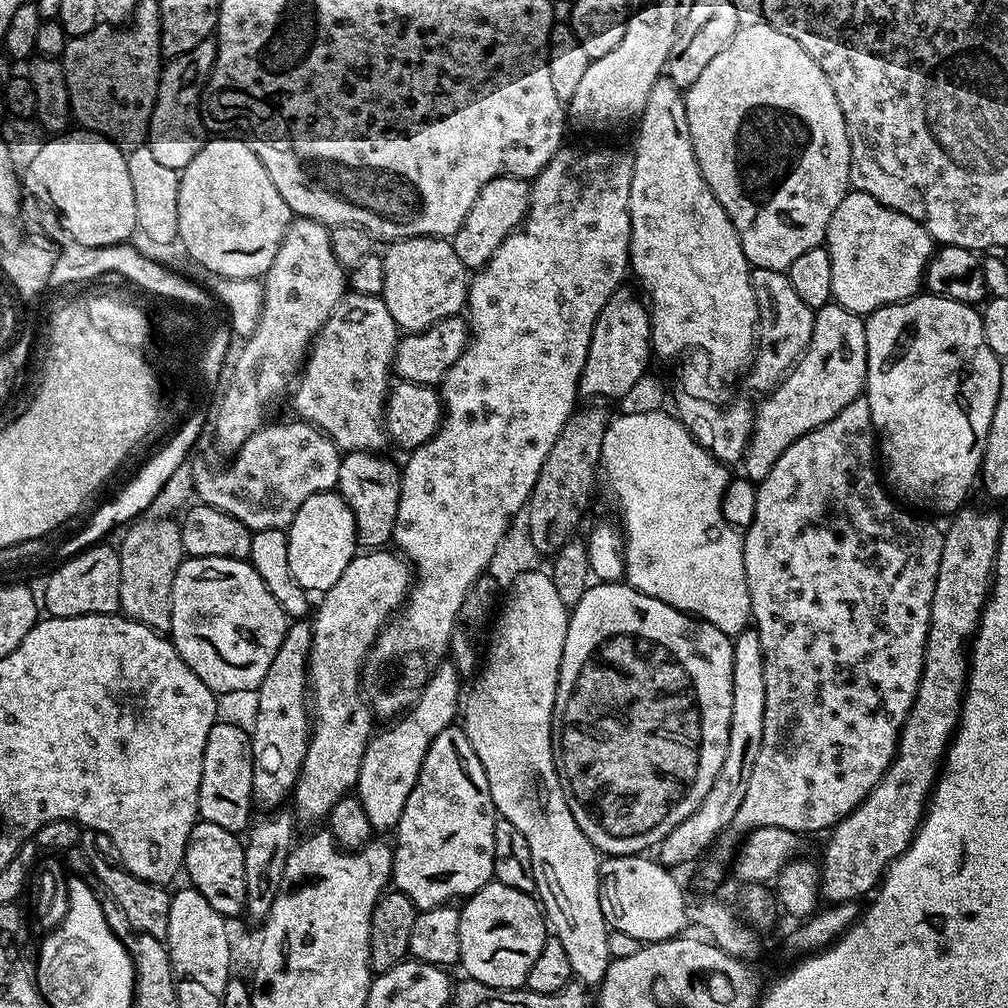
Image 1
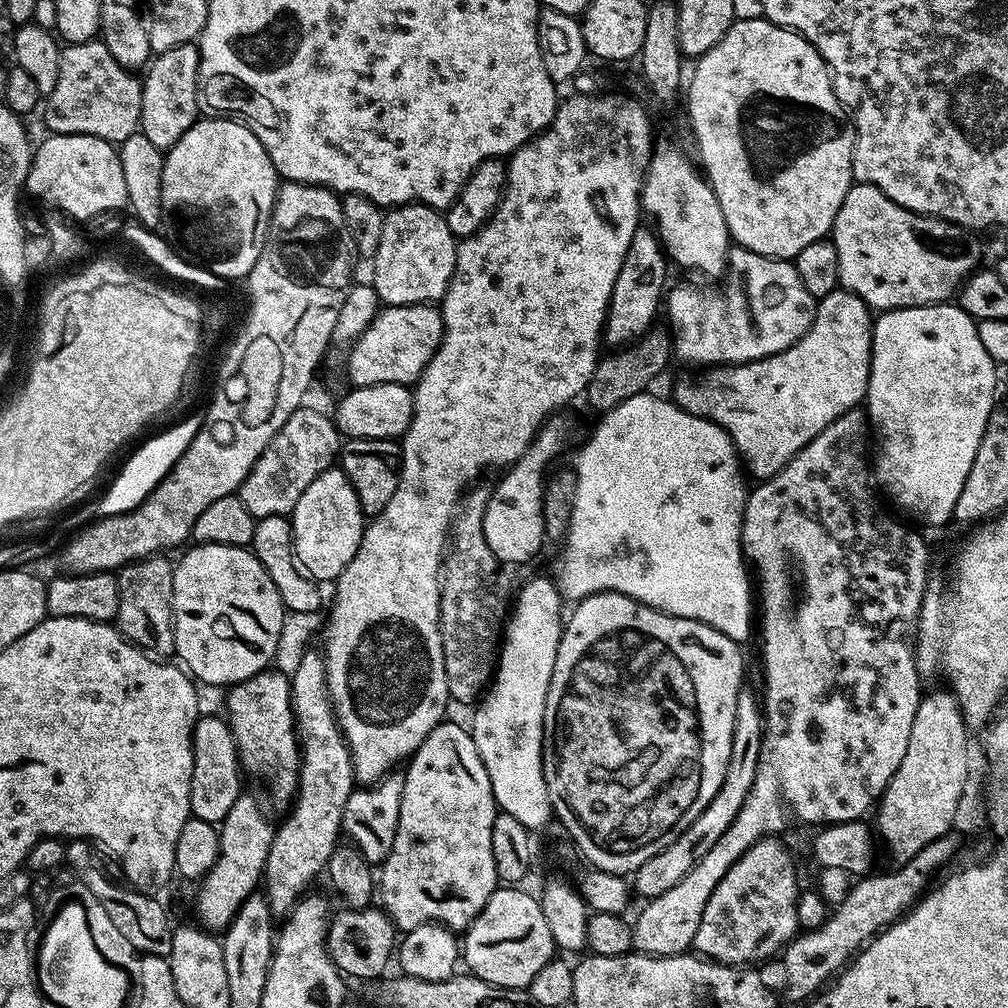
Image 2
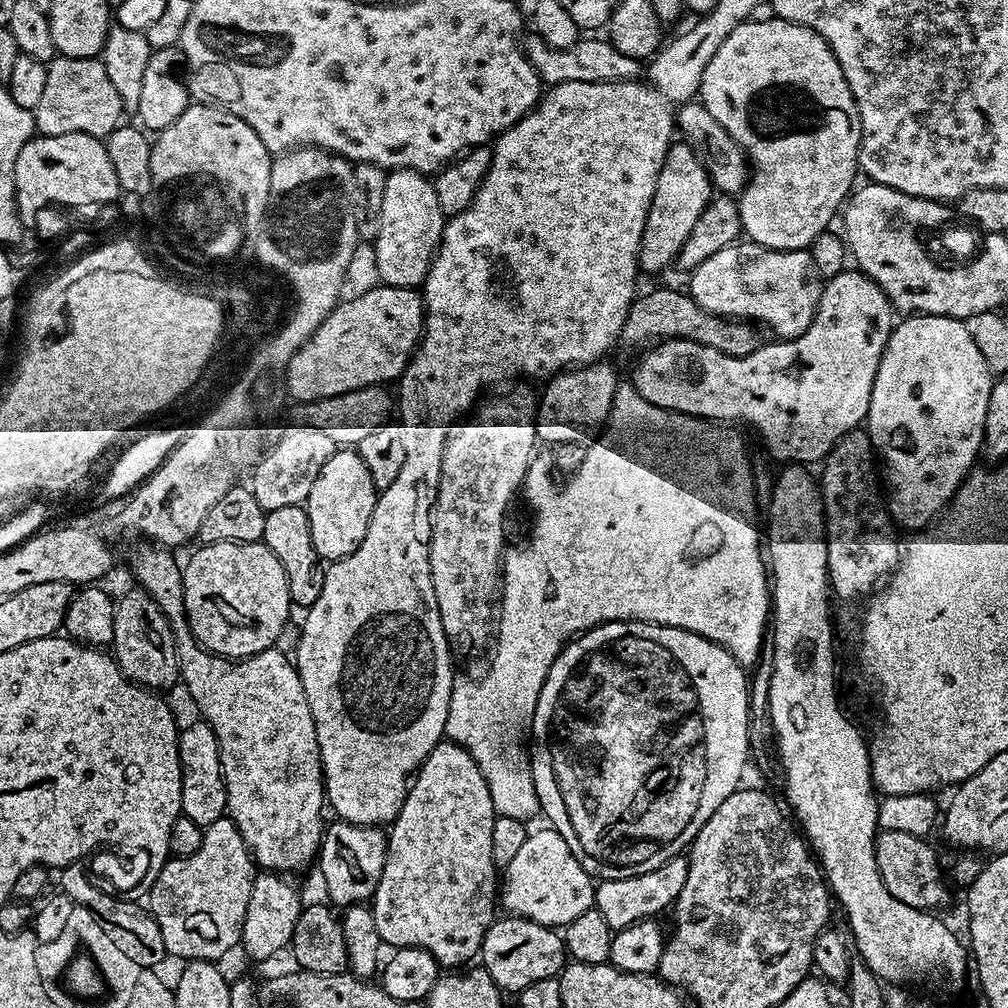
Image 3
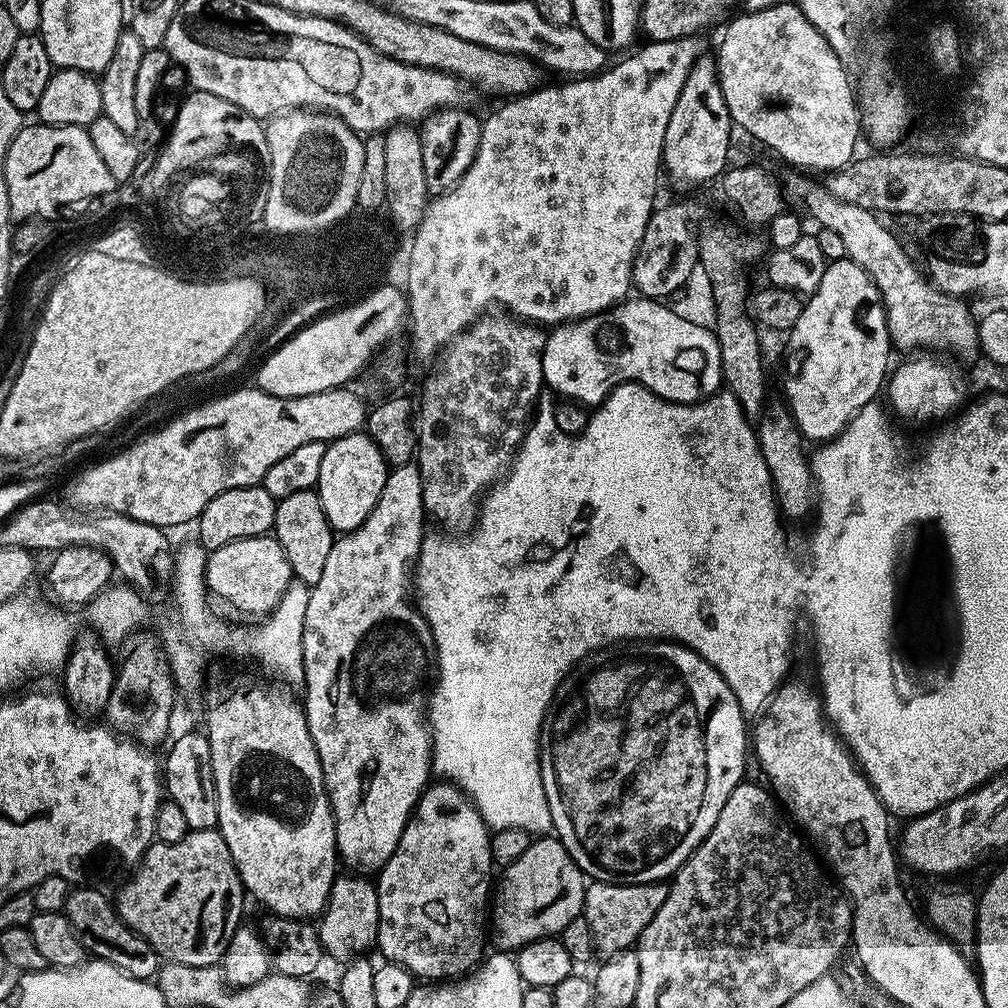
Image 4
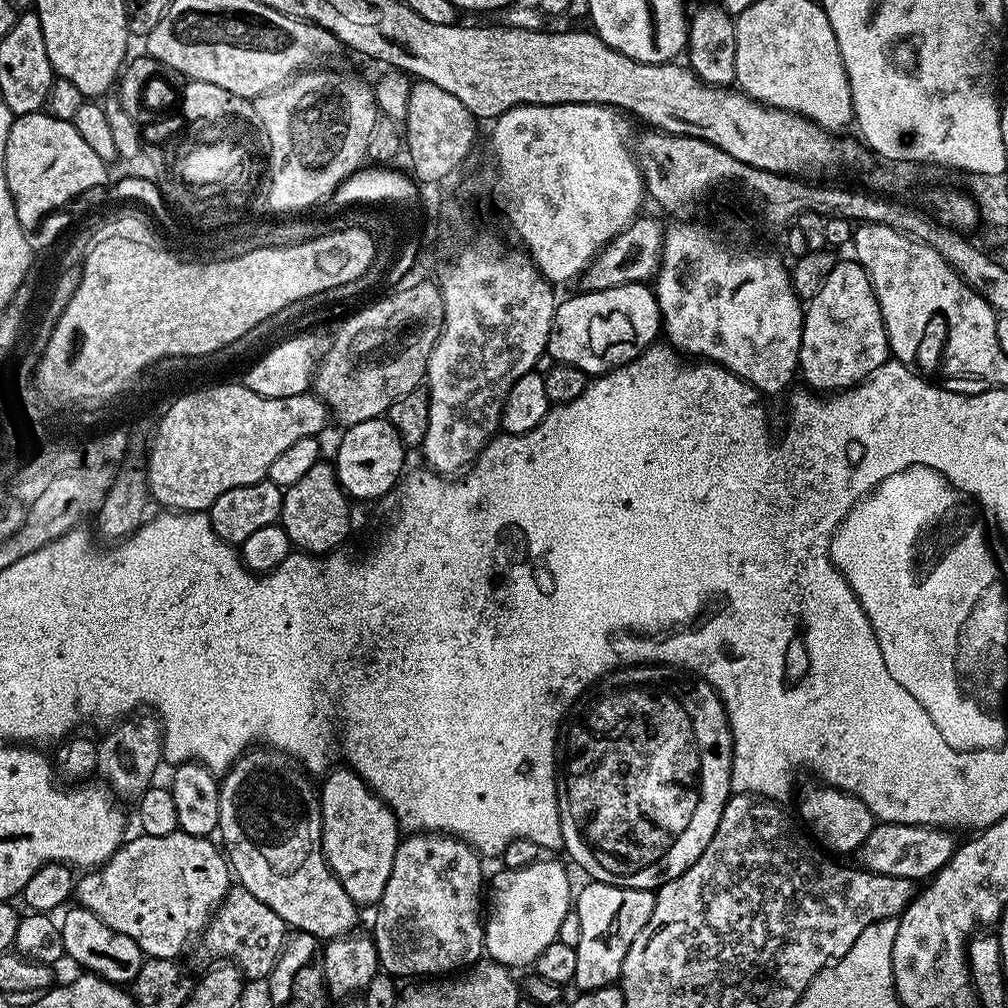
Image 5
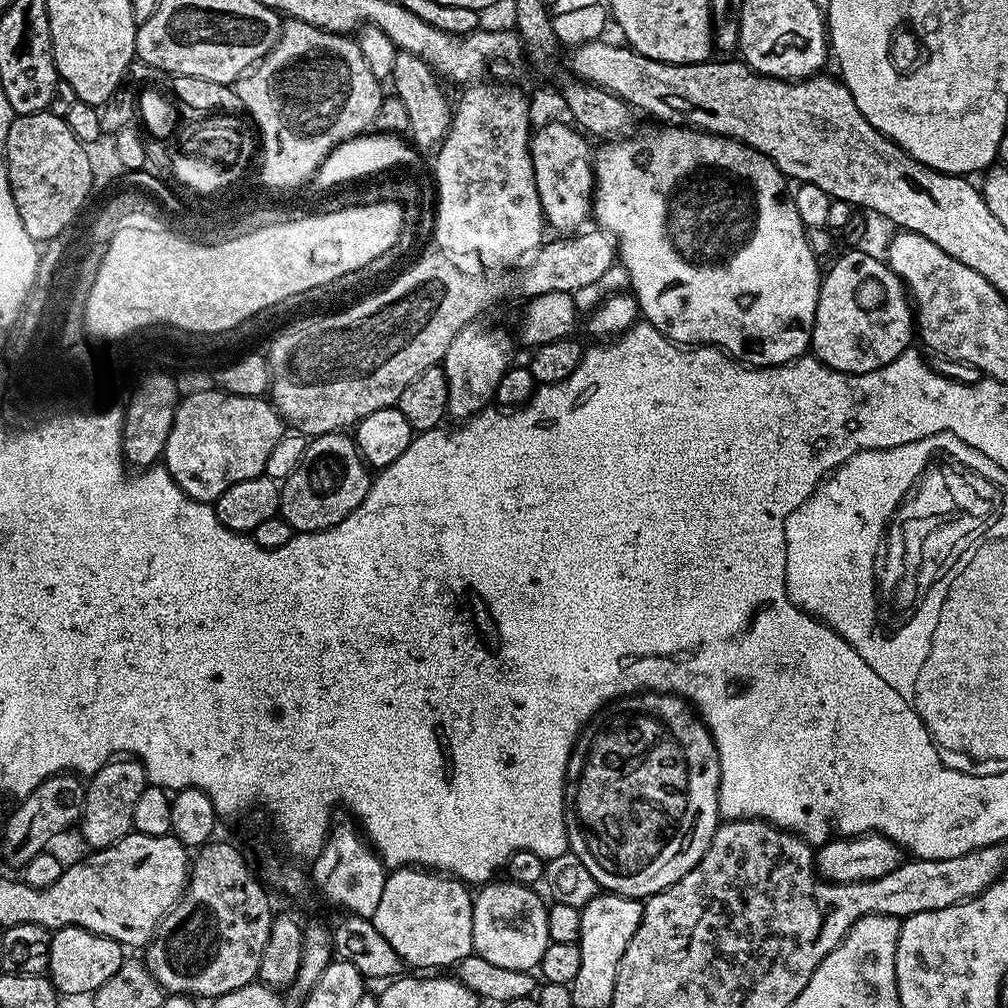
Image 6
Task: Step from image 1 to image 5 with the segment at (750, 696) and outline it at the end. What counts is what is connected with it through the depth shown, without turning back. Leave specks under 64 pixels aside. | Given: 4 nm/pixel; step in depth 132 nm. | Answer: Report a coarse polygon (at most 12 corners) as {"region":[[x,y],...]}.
{"region":[[588,882],[574,896],[582,934],[572,984],[619,981],[655,891]]}

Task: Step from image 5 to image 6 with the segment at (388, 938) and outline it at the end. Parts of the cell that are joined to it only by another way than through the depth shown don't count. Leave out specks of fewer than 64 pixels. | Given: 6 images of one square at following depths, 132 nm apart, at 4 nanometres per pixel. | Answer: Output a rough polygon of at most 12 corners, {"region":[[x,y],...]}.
{"region":[[387,873],[374,930],[412,970],[473,955],[473,893]]}

